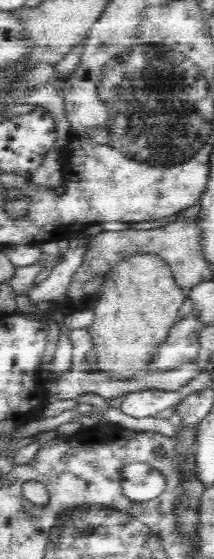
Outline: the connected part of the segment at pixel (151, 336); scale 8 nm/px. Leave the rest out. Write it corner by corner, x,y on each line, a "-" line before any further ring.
152,252
127,255
113,265
113,270
106,273
104,281
105,290
96,295
94,321
87,328
97,356
98,371
113,380
131,380
139,372
146,372
145,369
149,368
149,362
157,354
157,349
167,340
177,314
188,298
188,289
177,285
172,267
160,255

